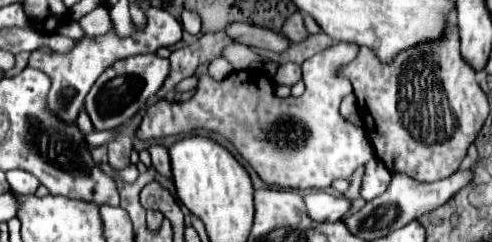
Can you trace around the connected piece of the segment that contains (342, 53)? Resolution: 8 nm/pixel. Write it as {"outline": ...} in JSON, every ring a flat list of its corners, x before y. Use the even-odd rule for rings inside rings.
{"outline":[[338,43,328,47,326,51,316,53,314,57,306,59,302,63,302,75,306,83,306,91,300,97,278,97,274,93,274,85,268,77,268,89,262,89,262,73,256,71,238,71,228,75,222,81,212,79,208,73,199,76,198,87,194,97,182,103,170,103,170,101,158,101,152,107,148,107,136,135,142,139,148,137,166,137,166,135,178,135,178,133,192,133,196,129,208,129,216,131,232,141,232,145,238,149,238,153,252,165,252,169,260,175,260,179,266,185,276,185,284,189,326,189,336,179,350,179,352,173,358,167,364,167,372,157,374,149,370,145,370,139,366,137,364,129,358,129,350,123,346,123,340,115,340,101,344,95,352,91,352,85,346,77,340,75,340,69,354,61,358,55,356,43]]}

